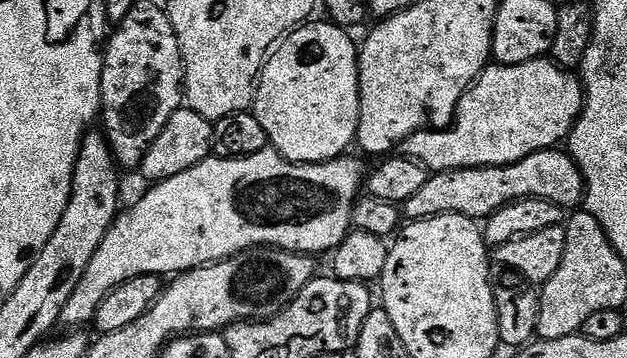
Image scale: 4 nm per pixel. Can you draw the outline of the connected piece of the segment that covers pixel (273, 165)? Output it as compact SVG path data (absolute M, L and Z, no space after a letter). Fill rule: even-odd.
M267 147L246 157L211 155L203 163L191 167L191 171L183 171L183 175L156 182L130 207L129 213L118 212L107 235L103 235L99 251L91 255L91 263L87 263L87 271L83 271L83 279L79 279L79 287L71 291L71 299L67 299L61 312L60 324L66 325L69 331L80 330L77 328L88 321L90 324L96 318L103 299L107 299L115 287L144 273L180 275L262 247L285 249L302 255L332 254L351 231L353 208L357 206L363 189L361 165L349 156L342 155L318 165L304 165L288 161L276 149Z

